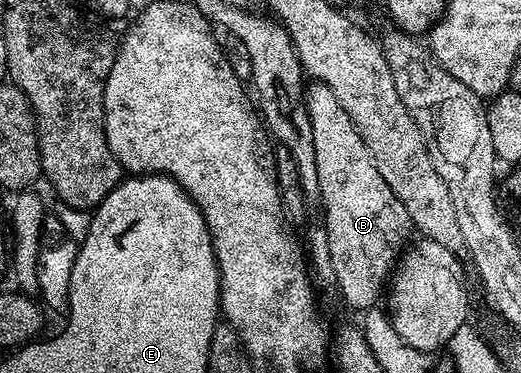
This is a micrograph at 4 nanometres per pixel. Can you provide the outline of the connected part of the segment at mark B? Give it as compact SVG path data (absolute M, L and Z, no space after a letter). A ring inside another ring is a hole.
M315 82L306 89L305 99L309 122L313 126L313 150L317 154L317 182L321 213L323 212L321 220L329 234L329 254L335 271L334 283L339 284L339 292L349 307L359 308L358 310L373 308L380 303L379 295L382 292L384 295L385 285L401 253L408 247L407 235L412 235L413 232L411 219L393 190L385 186L385 178L377 174L375 160L369 154L361 134L357 134L357 126L353 126L349 114L341 110L337 94L333 94L329 86Z

